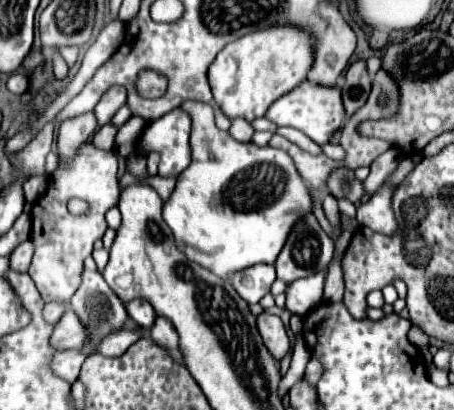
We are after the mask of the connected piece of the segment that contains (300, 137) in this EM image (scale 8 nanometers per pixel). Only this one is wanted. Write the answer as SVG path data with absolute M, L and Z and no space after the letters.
M279 127L277 133L283 135L283 137L287 137L291 143L295 143L297 147L301 147L307 153L313 153L313 155L319 155L321 153L321 147L317 143L313 143L307 135L303 135L301 131L297 131L293 127Z

